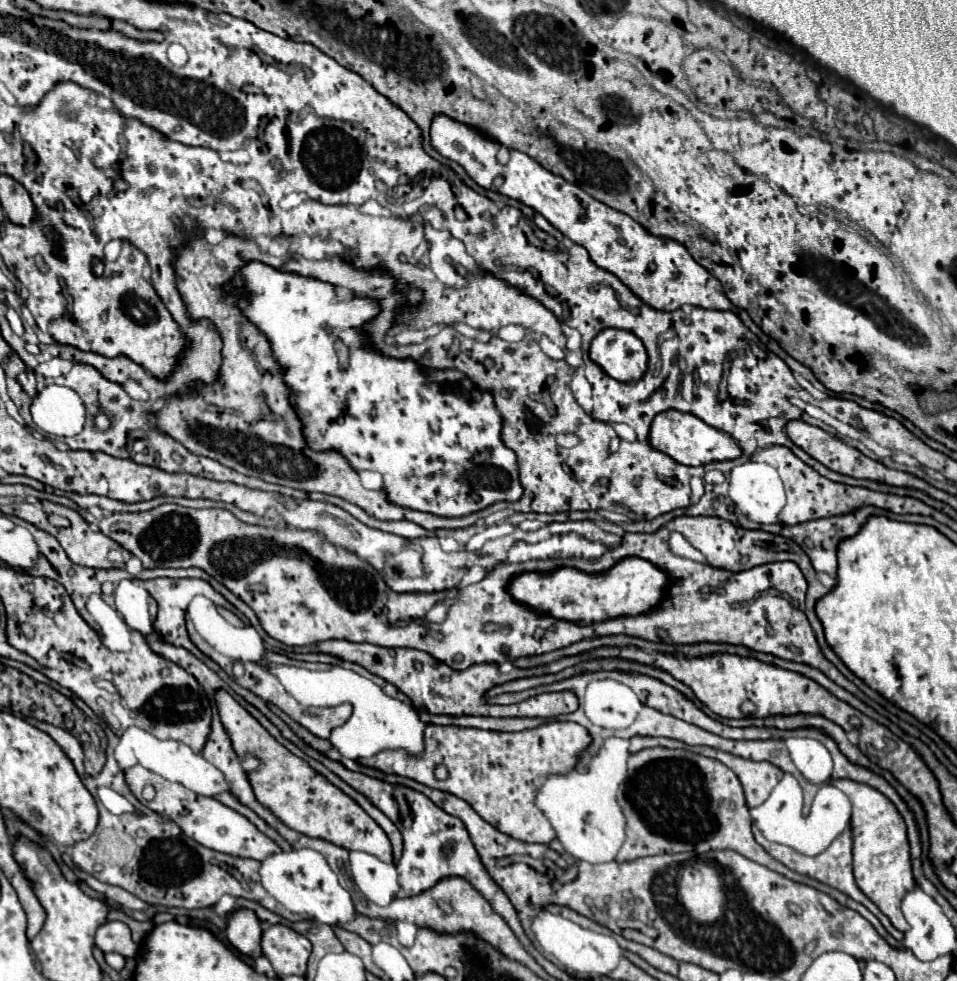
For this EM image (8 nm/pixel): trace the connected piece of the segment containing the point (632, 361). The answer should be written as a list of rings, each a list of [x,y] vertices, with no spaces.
[[[624,329],[600,331],[590,345],[590,359],[616,381],[638,381],[648,367],[642,341]]]

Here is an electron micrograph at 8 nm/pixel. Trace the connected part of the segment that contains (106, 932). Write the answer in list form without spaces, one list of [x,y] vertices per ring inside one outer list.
[[[108,921],[96,931],[96,945],[104,953],[122,953],[128,959],[134,959],[138,955],[138,945],[132,941],[130,929],[122,921]]]

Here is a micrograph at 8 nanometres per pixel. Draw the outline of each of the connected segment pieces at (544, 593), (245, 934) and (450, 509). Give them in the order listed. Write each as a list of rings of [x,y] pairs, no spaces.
[[[628,557],[604,575],[586,575],[568,567],[554,573],[524,573],[510,583],[508,591],[516,601],[526,603],[536,611],[548,613],[556,619],[590,625],[618,615],[640,615],[644,611],[652,611],[652,607],[664,599],[664,589],[668,583],[668,575],[652,563],[638,557]]]
[[[248,909],[236,911],[228,921],[226,937],[242,955],[252,959],[262,955],[262,949],[260,949],[262,923],[254,915],[254,911],[248,911]]]
[[[248,261],[246,265],[240,267],[240,271],[236,271],[234,279],[226,285],[222,285],[224,293],[236,293],[238,301],[236,305],[240,307],[242,315],[260,329],[260,333],[270,341],[270,351],[272,357],[280,363],[280,369],[284,373],[284,383],[290,391],[288,399],[302,423],[302,435],[304,441],[308,443],[310,449],[314,451],[336,451],[342,457],[346,457],[346,461],[350,463],[350,467],[354,471],[378,471],[384,479],[384,491],[386,491],[386,499],[394,505],[400,507],[408,507],[414,511],[426,511],[432,515],[440,515],[440,517],[464,517],[470,515],[474,511],[480,511],[492,503],[498,501],[518,501],[522,497],[522,485],[518,479],[518,465],[516,465],[516,455],[512,449],[508,449],[502,443],[500,431],[502,431],[502,417],[494,405],[494,399],[490,393],[482,393],[482,397],[478,401],[472,399],[472,381],[456,371],[456,369],[444,369],[444,371],[432,371],[432,369],[424,369],[420,367],[418,361],[414,359],[392,359],[392,357],[384,357],[380,351],[376,351],[370,345],[370,337],[368,333],[362,331],[364,323],[370,323],[376,315],[380,315],[382,307],[376,299],[370,297],[356,297],[356,295],[348,295],[344,301],[334,301],[336,299],[336,287],[332,283],[326,281],[318,281],[314,277],[302,277],[298,273],[286,273],[280,271],[272,265],[260,263],[260,261]]]

